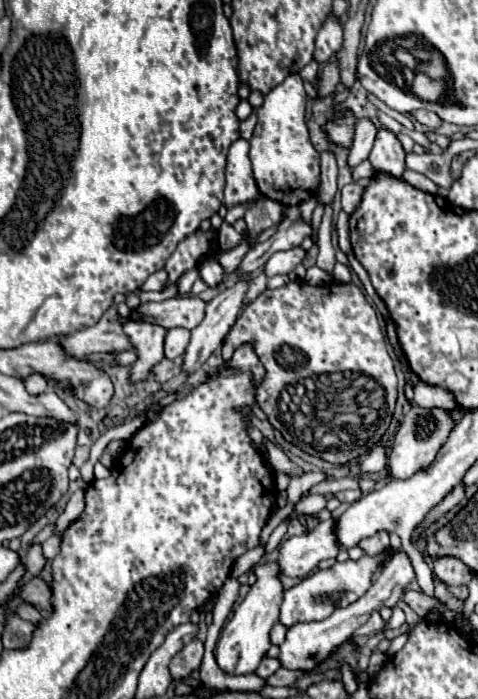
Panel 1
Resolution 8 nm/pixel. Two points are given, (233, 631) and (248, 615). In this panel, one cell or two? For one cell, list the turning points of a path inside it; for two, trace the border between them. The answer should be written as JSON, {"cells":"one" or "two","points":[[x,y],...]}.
{"cells":"one","points":[[244,626]]}

